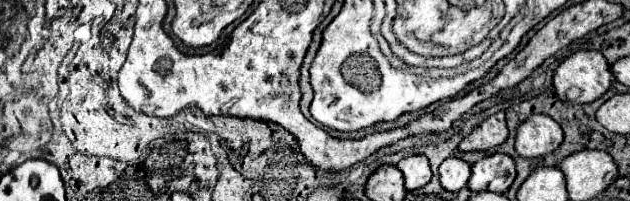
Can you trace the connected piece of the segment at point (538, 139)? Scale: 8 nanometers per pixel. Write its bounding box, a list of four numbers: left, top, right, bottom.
[517,115,563,159]

